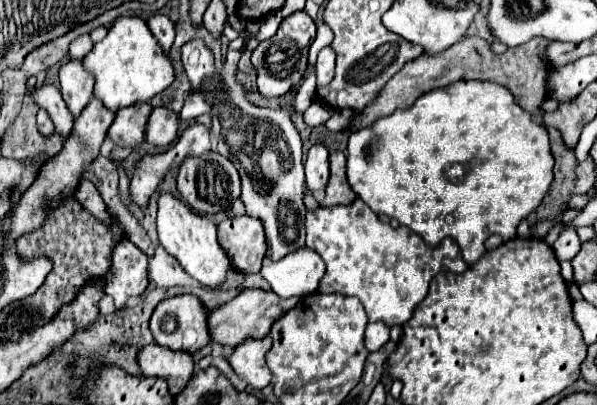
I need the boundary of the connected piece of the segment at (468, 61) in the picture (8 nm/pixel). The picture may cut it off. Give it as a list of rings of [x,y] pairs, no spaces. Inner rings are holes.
[[[467,38],[463,42],[453,44],[449,50],[429,56],[423,54],[419,60],[407,62],[395,76],[393,80],[389,80],[389,84],[385,84],[385,88],[381,90],[381,96],[377,100],[373,100],[373,104],[365,106],[365,110],[351,122],[349,130],[359,130],[363,126],[369,126],[373,120],[377,120],[379,116],[389,116],[399,108],[409,108],[421,94],[459,82],[459,80],[489,80],[495,84],[503,84],[507,86],[513,96],[517,98],[517,104],[521,104],[521,108],[531,110],[533,114],[541,116],[539,104],[547,98],[545,94],[545,86],[547,86],[547,76],[549,76],[549,66],[545,62],[543,50],[549,42],[543,38],[533,38],[521,46],[509,48],[505,54],[497,56],[491,52],[489,44],[481,38]],[[531,94],[531,96],[529,96]],[[537,94],[537,96],[533,96]]]

